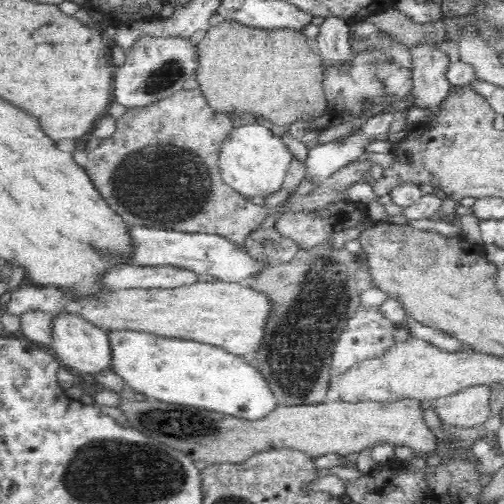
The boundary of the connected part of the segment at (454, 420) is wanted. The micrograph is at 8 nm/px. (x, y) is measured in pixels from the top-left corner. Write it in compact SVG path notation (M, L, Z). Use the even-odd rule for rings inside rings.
M476 384L458 390L433 403L436 414L441 422L448 422L454 426L476 427L491 414L490 384Z

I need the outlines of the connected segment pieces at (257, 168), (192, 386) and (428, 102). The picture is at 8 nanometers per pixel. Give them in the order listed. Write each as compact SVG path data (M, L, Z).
M258 121L241 125L228 133L228 136L224 139L221 146L219 169L223 181L228 186L231 186L232 189L236 190L236 192L239 192L244 198L246 196L248 196L248 198L254 198L254 196L264 198L270 196L270 194L274 194L274 192L278 192L278 190L282 188L292 159L293 155L281 137L274 135L272 129L270 129L266 123Z
M114 330L107 334L107 338L110 342L110 368L122 378L127 389L132 392L141 392L152 400L167 404L196 406L250 420L262 418L278 407L274 393L270 390L268 381L262 378L262 374L258 374L254 366L246 364L244 358L234 356L223 348L134 330Z
M418 44L410 48L410 52L414 67L413 104L430 111L430 119L451 92L452 84L446 75L452 63L448 54L438 50L436 44Z

